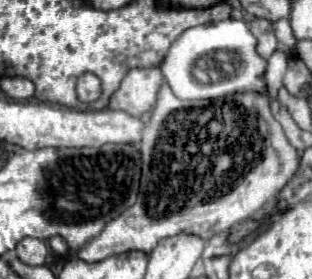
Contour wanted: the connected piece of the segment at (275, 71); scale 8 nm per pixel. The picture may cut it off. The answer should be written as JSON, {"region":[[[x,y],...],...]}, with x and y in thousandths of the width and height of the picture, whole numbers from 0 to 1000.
{"region":[[[891,172],[891,179],[865,201],[865,215],[859,215],[859,251],[853,251],[853,294],[859,294],[859,323],[865,323],[865,344],[872,344],[872,351],[885,351],[891,315],[904,308],[904,280],[910,280],[917,237],[923,237],[923,194]]]}

